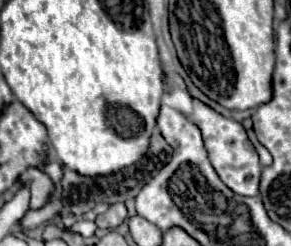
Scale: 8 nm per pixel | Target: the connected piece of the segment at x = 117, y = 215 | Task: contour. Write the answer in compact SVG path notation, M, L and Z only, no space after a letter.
M111 204L105 214L99 214L99 216L95 218L95 222L97 222L99 228L113 230L113 228L117 228L125 218L127 218L127 208L125 208L125 204Z

